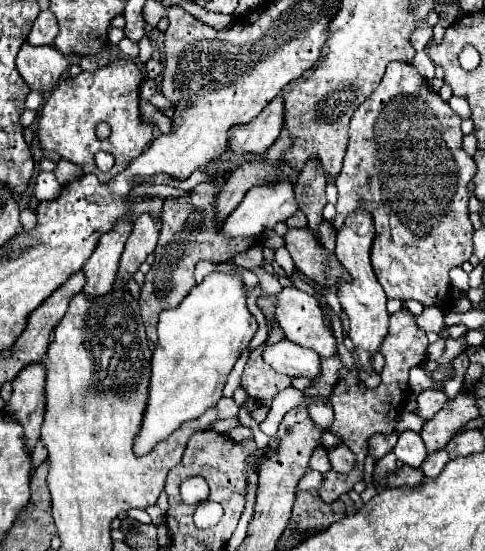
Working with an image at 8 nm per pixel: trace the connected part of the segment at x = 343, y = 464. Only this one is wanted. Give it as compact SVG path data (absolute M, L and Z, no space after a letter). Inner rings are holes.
M342 444L334 446L334 450L328 450L328 460L336 472L350 472L354 468L354 454Z

